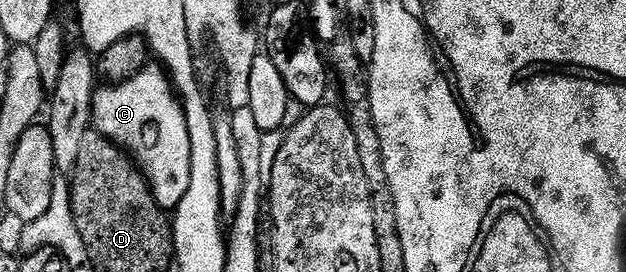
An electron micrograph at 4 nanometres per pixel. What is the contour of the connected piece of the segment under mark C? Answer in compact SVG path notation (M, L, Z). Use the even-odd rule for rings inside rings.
M149 63L123 82L102 84L93 94L92 128L133 158L161 209L176 210L191 185L191 135L187 135L185 108L160 64Z

